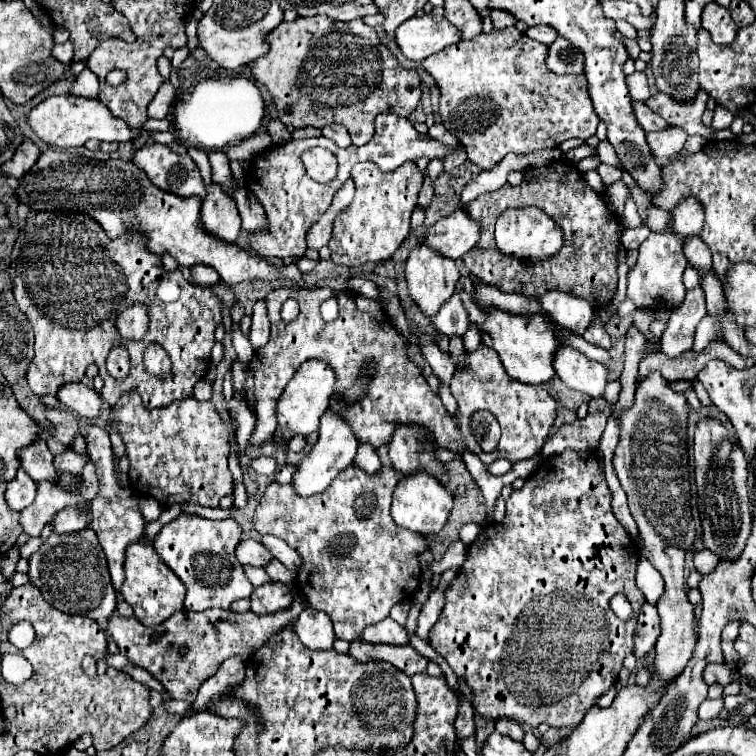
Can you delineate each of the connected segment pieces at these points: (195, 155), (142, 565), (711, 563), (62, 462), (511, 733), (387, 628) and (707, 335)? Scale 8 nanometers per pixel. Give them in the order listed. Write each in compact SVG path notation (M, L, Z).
M188 147L188 155L196 161L200 173L202 173L202 177L204 177L204 183L206 183L206 185L212 183L212 179L210 179L210 163L208 163L208 155L206 155L202 149L196 149L196 147Z
M132 543L126 549L126 561L124 561L124 571L126 579L122 583L122 597L128 601L128 605L134 609L134 617L146 625L146 627L156 627L164 623L170 615L176 611L184 609L184 595L186 587L182 587L182 581L158 559L158 553L154 551L152 545L144 543Z
M702 549L702 553L696 553L696 557L694 557L694 565L702 575L706 575L706 573L712 573L716 569L718 557L712 555L712 551Z
M72 449L54 457L54 465L58 469L58 475L64 473L64 471L70 471L72 475L80 475L84 463L86 463L86 459L82 455L78 455L76 451L72 451Z
M506 717L500 719L500 721L496 721L496 731L502 733L502 735L512 737L512 739L516 739L516 741L522 741L522 735L524 735L522 725L516 723L516 721L512 721L512 719L506 719Z
M388 617L382 623L376 623L374 627L366 627L366 631L362 631L362 641L366 641L366 643L388 643L388 645L406 645L408 635L406 635L404 627L400 627L396 621L392 621Z
M706 315L700 325L696 327L696 335L694 335L694 351L702 351L710 341L722 339L722 331L720 331L720 323L718 319Z

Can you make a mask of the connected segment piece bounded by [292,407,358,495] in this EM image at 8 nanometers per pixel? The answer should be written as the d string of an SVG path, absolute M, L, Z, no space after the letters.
M328 407L328 411L320 419L320 439L314 445L314 449L310 451L310 455L298 463L298 471L292 479L296 493L298 495L316 495L316 493L324 491L336 479L336 475L354 461L356 447L358 447L358 441L354 439L354 433L350 431L350 423L342 421L342 415L336 415L336 411L332 407Z

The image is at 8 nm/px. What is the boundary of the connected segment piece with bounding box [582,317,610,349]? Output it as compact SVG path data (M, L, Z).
M592 319L592 325L590 325L590 329L586 329L586 333L582 335L588 343L592 343L592 345L598 345L598 347L604 347L604 349L610 349L610 337L608 337L608 333L606 333L606 327L602 325L602 321L600 319Z

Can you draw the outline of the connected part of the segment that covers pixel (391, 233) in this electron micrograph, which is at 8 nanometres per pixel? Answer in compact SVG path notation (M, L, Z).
M414 161L404 163L390 173L380 171L380 167L374 167L374 163L358 163L352 169L352 179L356 183L354 201L334 219L332 239L328 241L328 247L332 249L334 263L358 267L366 261L382 261L392 257L400 243L408 237L410 215L416 207L424 175Z

